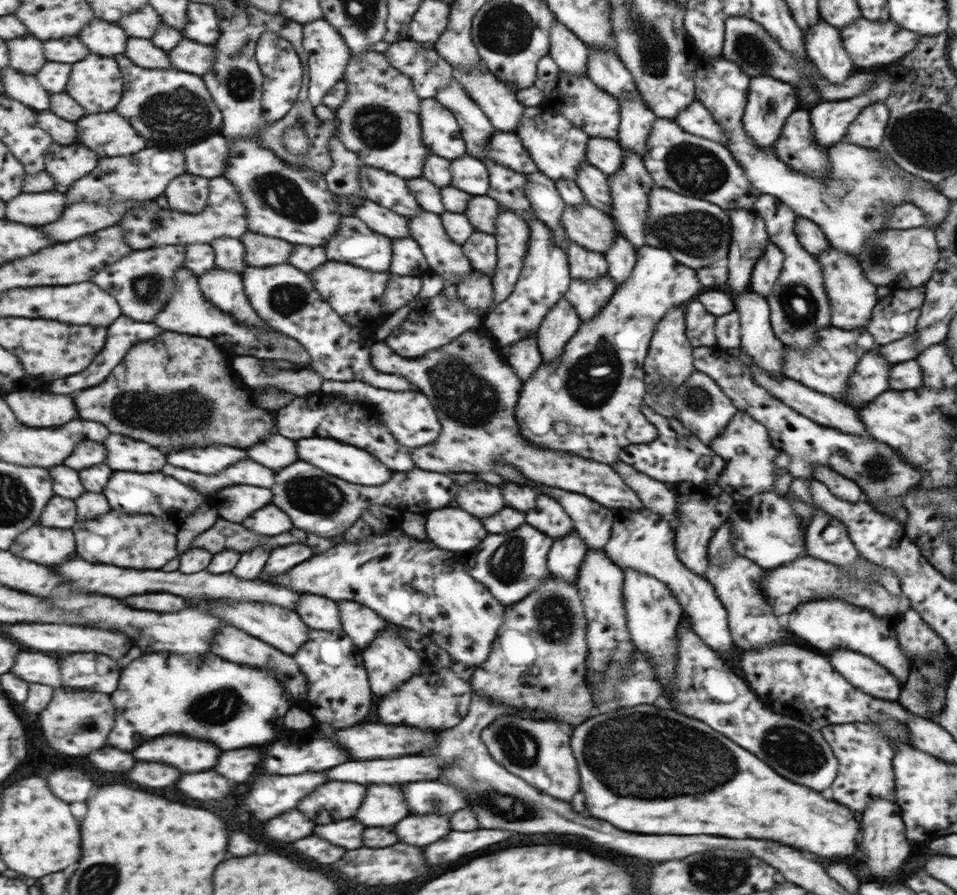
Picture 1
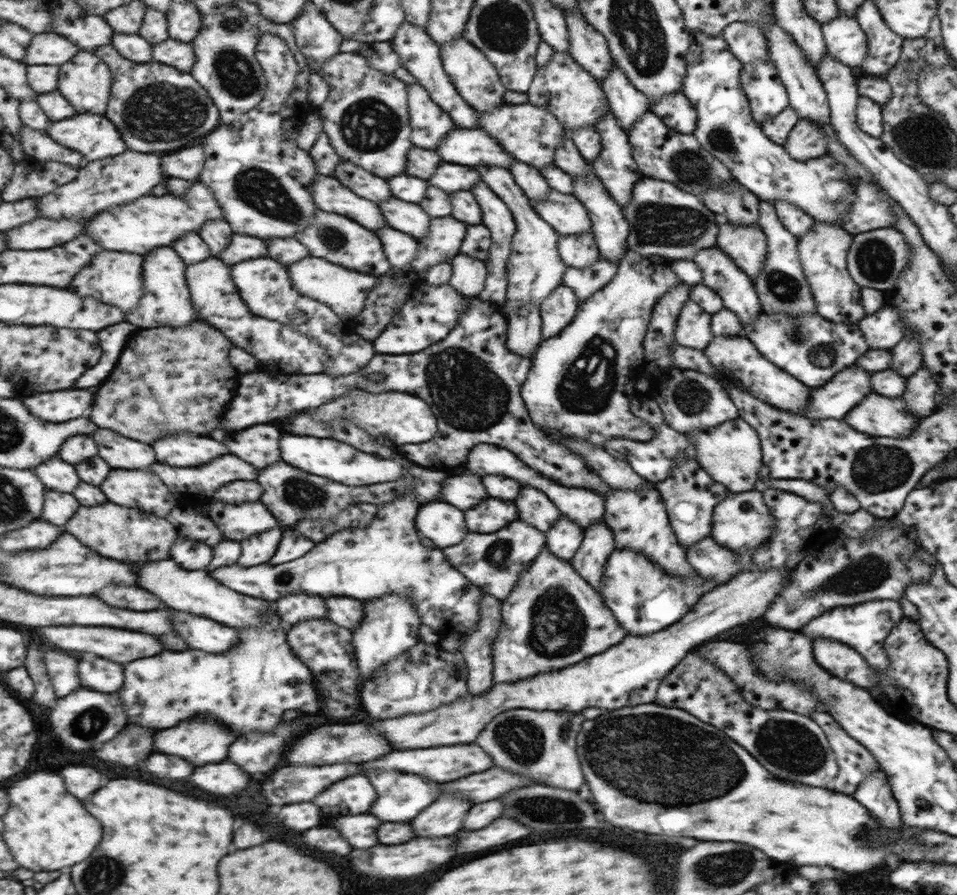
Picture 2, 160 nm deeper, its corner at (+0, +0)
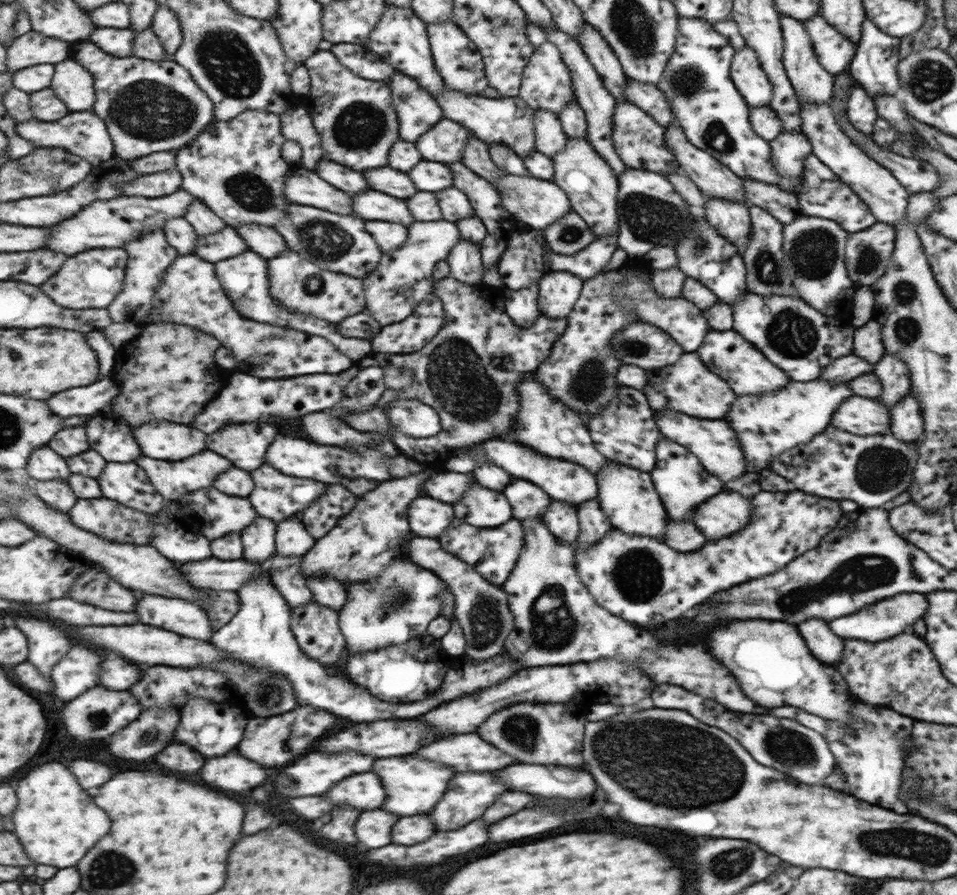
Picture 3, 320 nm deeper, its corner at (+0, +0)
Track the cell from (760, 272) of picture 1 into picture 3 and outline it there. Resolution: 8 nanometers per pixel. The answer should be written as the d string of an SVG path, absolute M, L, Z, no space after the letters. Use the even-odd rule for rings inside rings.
M706 197L706 201L702 210L704 218L727 242L733 243L742 256L750 233L749 206L713 197Z

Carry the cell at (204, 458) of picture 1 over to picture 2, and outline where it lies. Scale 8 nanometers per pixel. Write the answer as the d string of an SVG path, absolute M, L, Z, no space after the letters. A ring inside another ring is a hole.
M195 434L165 436L151 446L157 450L159 463L165 462L169 466L179 466L179 468L201 466L223 454L229 454L229 448L225 444Z

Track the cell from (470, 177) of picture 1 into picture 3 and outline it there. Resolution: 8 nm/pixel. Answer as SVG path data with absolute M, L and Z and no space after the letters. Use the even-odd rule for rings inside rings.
M421 159L406 175L415 190L436 193L452 186L452 174L447 164Z

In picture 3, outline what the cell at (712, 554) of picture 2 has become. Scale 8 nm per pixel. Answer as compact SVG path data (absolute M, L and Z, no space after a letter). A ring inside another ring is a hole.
M667 516L665 545L683 554L700 552L707 545L704 533L689 521L674 521Z

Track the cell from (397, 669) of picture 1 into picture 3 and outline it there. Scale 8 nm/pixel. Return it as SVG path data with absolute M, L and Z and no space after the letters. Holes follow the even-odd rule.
M395 561L381 578L349 584L348 601L341 610L339 622L348 642L348 654L365 653L400 645L413 637L423 635L427 624L440 614L440 586L444 581L432 571L411 561Z

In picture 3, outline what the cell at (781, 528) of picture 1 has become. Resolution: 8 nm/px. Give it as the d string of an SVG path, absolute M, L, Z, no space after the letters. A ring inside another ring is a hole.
M721 492L694 506L690 520L708 539L740 531L750 519L750 499L738 493Z

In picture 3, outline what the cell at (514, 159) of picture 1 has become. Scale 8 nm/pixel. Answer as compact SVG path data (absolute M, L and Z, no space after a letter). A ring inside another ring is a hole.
M441 118L432 127L414 143L422 159L443 164L460 162L469 132L461 124L445 118Z

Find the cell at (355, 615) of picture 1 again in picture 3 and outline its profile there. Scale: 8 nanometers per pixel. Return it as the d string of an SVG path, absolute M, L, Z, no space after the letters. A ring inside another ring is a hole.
M325 576L325 578L308 578L307 586L314 594L314 600L319 604L330 606L338 613L345 607L348 601L348 590L345 584L333 576Z

